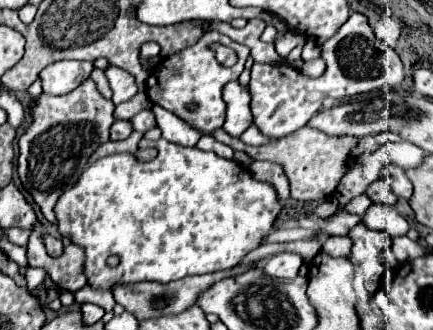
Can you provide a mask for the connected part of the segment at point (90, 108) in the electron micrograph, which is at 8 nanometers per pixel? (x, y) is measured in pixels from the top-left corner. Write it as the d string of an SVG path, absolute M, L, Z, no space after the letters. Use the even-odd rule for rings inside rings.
M90 78L64 96L40 94L38 106L32 112L32 124L18 140L18 174L22 186L32 194L34 202L40 206L48 222L58 222L54 204L58 202L62 192L70 190L78 182L78 176L82 174L82 168L86 166L90 154L100 144L110 140L110 126L114 122L114 104L98 94Z

